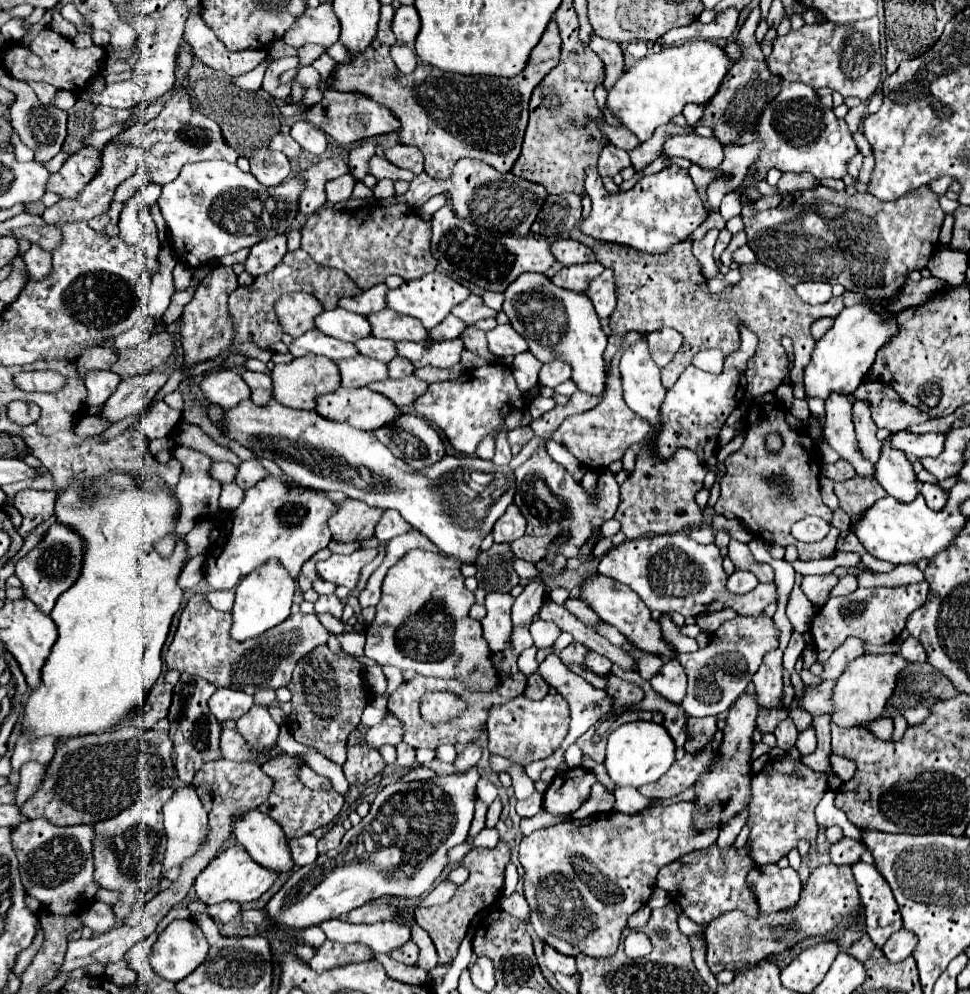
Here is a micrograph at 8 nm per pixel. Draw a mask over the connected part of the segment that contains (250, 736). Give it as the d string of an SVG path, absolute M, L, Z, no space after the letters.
M254 704L248 714L238 720L238 732L250 742L252 748L264 750L276 744L278 724L272 720L270 712L262 704Z

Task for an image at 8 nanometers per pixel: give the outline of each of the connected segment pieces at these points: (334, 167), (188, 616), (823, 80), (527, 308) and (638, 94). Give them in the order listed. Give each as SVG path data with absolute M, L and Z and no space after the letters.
M326 158L310 168L304 168L300 172L300 176L304 180L304 190L298 198L298 212L314 214L316 210L320 210L326 204L324 184L342 174L348 174L348 166L342 158Z
M194 594L180 616L178 630L166 652L166 666L170 670L206 678L218 688L228 686L254 694L258 688L286 686L296 662L310 654L316 646L326 644L330 638L330 632L322 626L316 614L302 612L288 616L280 626L246 642L232 640L228 634L230 626L232 614L212 608L204 594Z
M878 18L860 20L854 24L834 26L832 22L822 22L818 26L802 26L800 30L790 30L786 36L774 38L774 50L768 58L768 66L774 74L788 82L804 82L812 88L832 88L842 96L858 96L861 103L849 109L844 120L854 132L862 124L867 112L868 98L874 94L880 80L880 34Z
M520 274L516 282L504 290L502 312L508 316L512 328L528 340L530 352L540 362L564 360L572 366L572 380L580 390L588 394L602 394L606 376L604 376L604 350L606 334L602 332L598 314L592 306L592 300L584 292L572 292L556 286L546 274Z
M708 40L668 46L658 54L644 56L632 68L628 68L610 90L606 104L620 118L620 122L640 138L640 142L646 142L660 124L668 124L688 102L702 106L712 100L734 62L736 60L730 58L724 48Z

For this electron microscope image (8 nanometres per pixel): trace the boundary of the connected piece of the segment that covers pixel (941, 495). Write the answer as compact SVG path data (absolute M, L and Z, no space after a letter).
M924 482L924 486L922 486L922 492L920 492L920 494L926 498L928 506L930 506L930 508L934 508L934 510L940 510L940 508L946 504L946 498L948 498L948 494L946 494L946 492L942 492L938 486L928 484L928 482Z

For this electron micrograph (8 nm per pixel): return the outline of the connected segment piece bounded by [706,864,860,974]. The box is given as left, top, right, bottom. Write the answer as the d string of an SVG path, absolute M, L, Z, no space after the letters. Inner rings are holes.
M820 866L812 872L806 888L802 890L802 896L792 912L782 914L760 914L760 918L748 918L746 914L732 910L728 914L722 914L706 928L706 962L712 974L718 974L722 970L746 970L758 964L764 958L780 954L784 948L794 946L796 942L812 936L812 934L824 934L832 930L834 926L852 920L858 914L858 888L854 874L850 866ZM778 922L778 930L774 926Z

